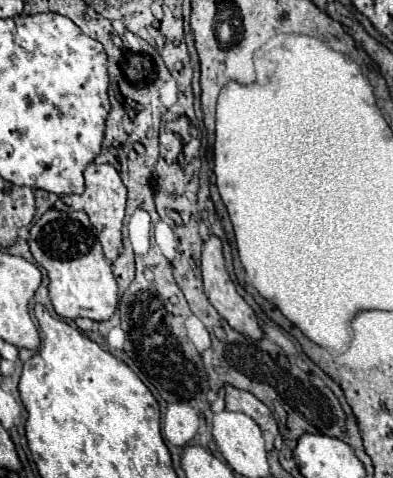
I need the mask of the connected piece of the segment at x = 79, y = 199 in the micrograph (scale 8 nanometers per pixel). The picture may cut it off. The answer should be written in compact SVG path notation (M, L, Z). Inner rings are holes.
M93 162L85 170L85 192L81 196L73 196L73 194L71 196L61 196L55 202L55 208L65 210L65 212L71 212L71 210L85 212L89 216L91 224L97 228L97 236L99 236L99 242L103 246L105 258L113 262L123 252L121 228L123 228L123 214L125 214L125 194L127 194L127 188L121 182L115 166Z

